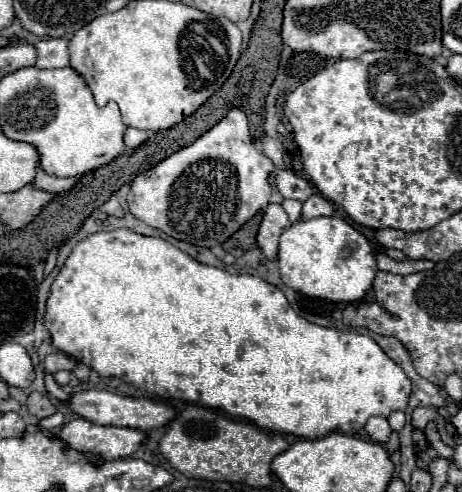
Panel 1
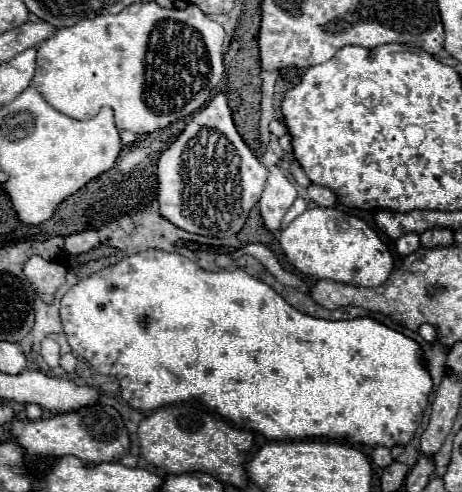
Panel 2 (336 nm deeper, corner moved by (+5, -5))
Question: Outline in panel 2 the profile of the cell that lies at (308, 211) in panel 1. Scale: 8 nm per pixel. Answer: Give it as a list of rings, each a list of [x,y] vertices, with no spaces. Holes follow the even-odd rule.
[[[310,185],[308,187],[308,195],[310,199],[320,205],[320,207],[334,207],[338,203],[338,197],[336,193],[330,189],[330,187],[324,187],[324,185]]]

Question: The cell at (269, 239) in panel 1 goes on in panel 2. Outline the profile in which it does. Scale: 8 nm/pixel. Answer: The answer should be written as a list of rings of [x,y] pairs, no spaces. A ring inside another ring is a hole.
[[[278,165],[270,167],[270,175],[268,175],[268,181],[266,181],[266,187],[258,205],[260,205],[264,225],[272,233],[280,229],[280,221],[284,213],[288,211],[288,207],[294,203],[296,197],[298,197],[296,187],[294,183],[288,181],[284,171]]]

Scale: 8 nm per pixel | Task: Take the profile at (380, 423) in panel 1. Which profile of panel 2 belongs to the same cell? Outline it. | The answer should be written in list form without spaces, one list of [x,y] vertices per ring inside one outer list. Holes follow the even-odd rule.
[[[376,447],[374,453],[372,453],[372,461],[374,461],[378,467],[388,467],[394,459],[392,459],[390,449],[386,449],[386,447]]]

